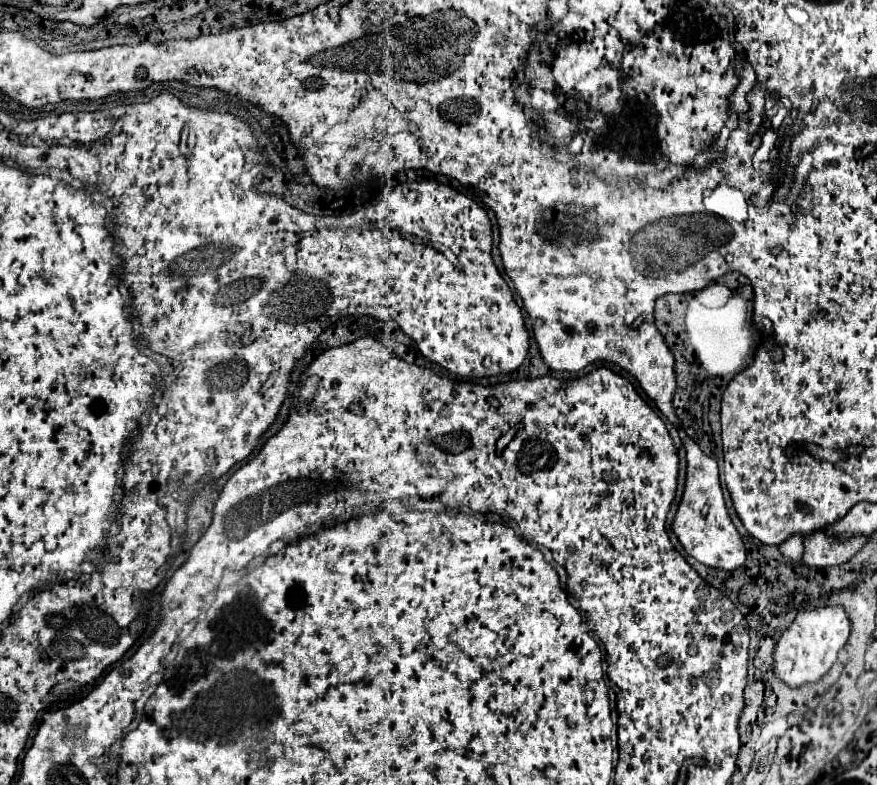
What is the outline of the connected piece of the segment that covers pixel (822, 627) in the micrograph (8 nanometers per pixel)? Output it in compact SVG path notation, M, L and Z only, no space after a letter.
M841 606L817 608L813 612L799 612L787 632L781 634L775 646L775 674L789 686L817 682L837 660L837 652L849 638L849 618Z

